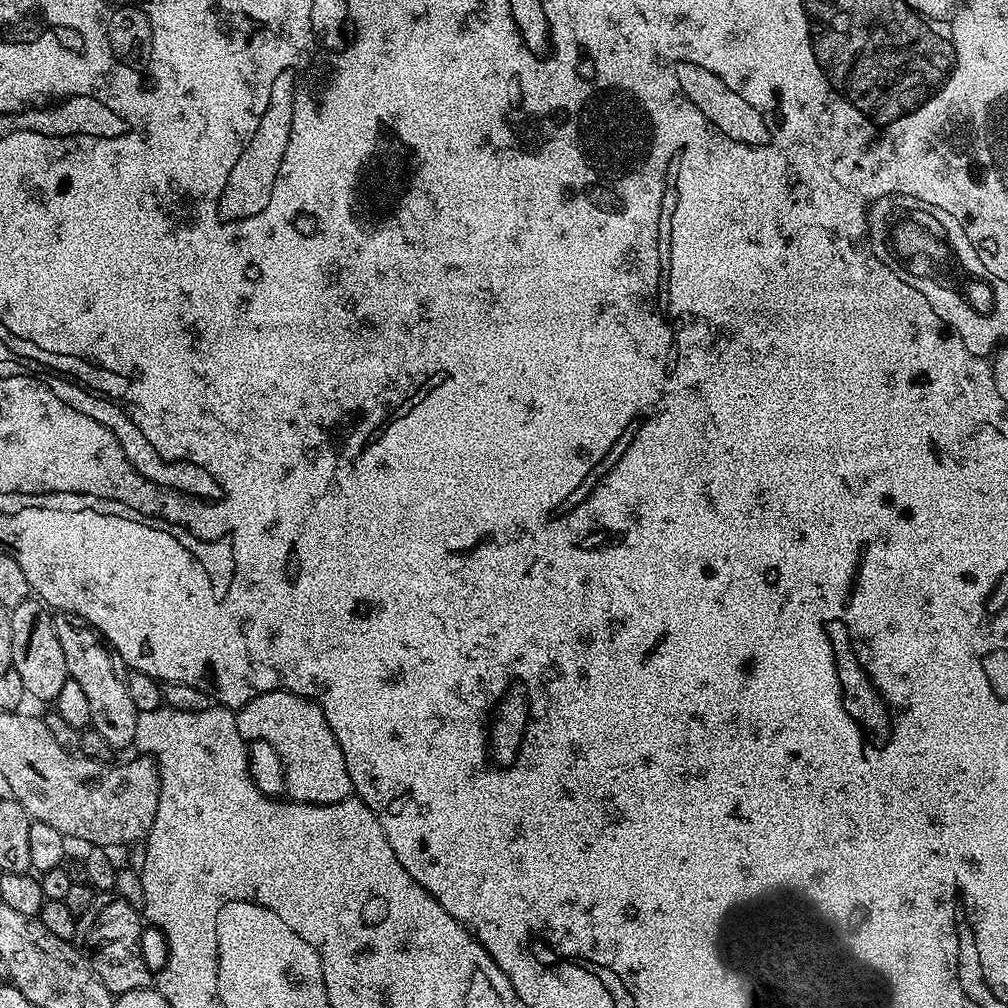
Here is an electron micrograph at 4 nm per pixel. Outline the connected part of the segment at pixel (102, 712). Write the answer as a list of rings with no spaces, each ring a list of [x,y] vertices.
[[[56,612],[54,630],[58,634],[58,642],[62,642],[62,654],[66,654],[69,677],[78,682],[78,686],[82,686],[82,691],[90,702],[91,728],[102,734],[102,738],[110,742],[112,749],[131,749],[136,742],[134,726],[138,726],[138,712],[134,698],[130,698],[125,669],[116,653],[95,628],[78,618],[78,614]]]

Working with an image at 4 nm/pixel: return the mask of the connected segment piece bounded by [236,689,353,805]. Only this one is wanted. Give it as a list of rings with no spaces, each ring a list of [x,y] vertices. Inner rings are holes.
[[[280,689],[266,691],[237,709],[236,721],[245,743],[268,742],[278,752],[283,764],[285,793],[290,800],[330,805],[353,795],[341,747],[326,722],[324,711],[312,700]]]

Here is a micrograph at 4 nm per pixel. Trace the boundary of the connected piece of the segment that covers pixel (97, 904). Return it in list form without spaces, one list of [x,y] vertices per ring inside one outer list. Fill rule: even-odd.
[[[100,894],[79,917],[79,943],[84,943],[82,955],[100,979],[102,986],[113,994],[151,988],[154,984],[154,972],[148,969],[144,961],[144,948],[140,945],[141,913],[130,902],[115,894]]]

